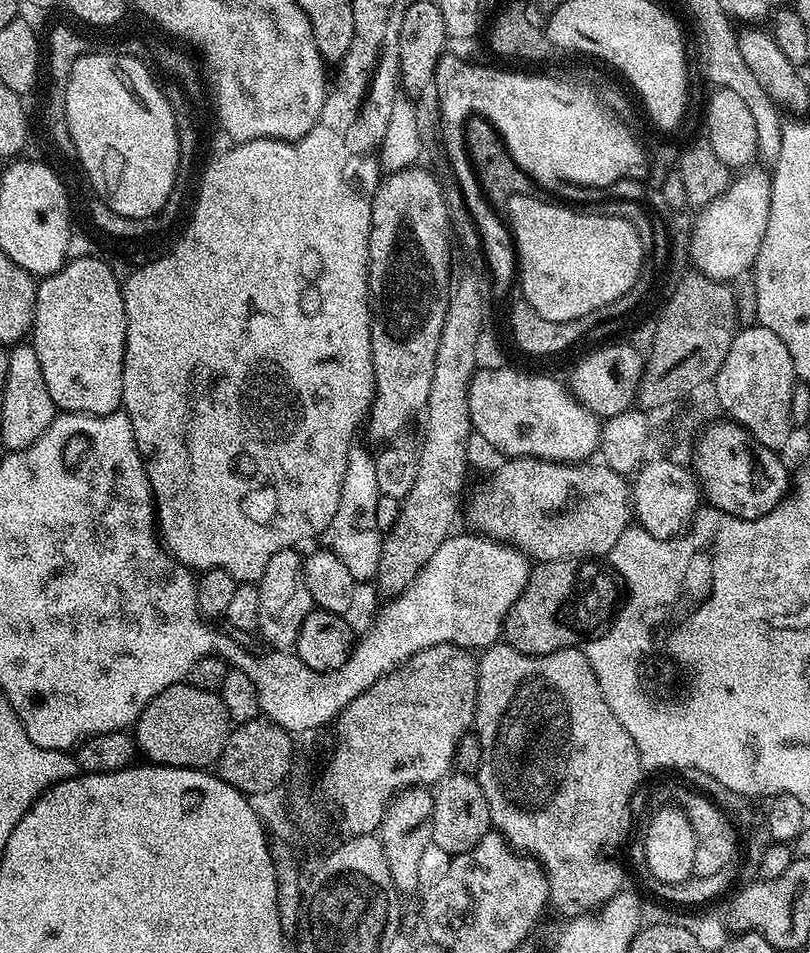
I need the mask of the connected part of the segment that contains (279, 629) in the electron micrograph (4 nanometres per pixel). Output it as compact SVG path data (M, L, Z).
M287 548L274 558L264 568L260 575L258 587L260 589L260 605L258 614L260 615L259 635L264 635L267 647L272 650L292 650L295 649L296 639L302 630L302 622L312 611L312 595L304 584L304 573L302 571L302 556L296 548Z

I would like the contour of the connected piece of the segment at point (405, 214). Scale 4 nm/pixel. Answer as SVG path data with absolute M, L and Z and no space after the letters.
M420 167L389 172L376 185L372 199L372 228L384 232L384 238L418 238L418 262L424 264L426 278L444 284L447 281L447 253L454 248L448 205L441 181L436 181L434 173Z

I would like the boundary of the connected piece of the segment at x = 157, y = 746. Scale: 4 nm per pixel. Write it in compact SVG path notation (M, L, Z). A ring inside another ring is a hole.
M181 682L171 684L162 694L158 694L140 712L134 725L134 739L139 755L153 764L164 764L168 768L199 768L207 769L219 760L226 746L226 738L230 731L230 721L224 703L215 692L207 692L194 685Z

